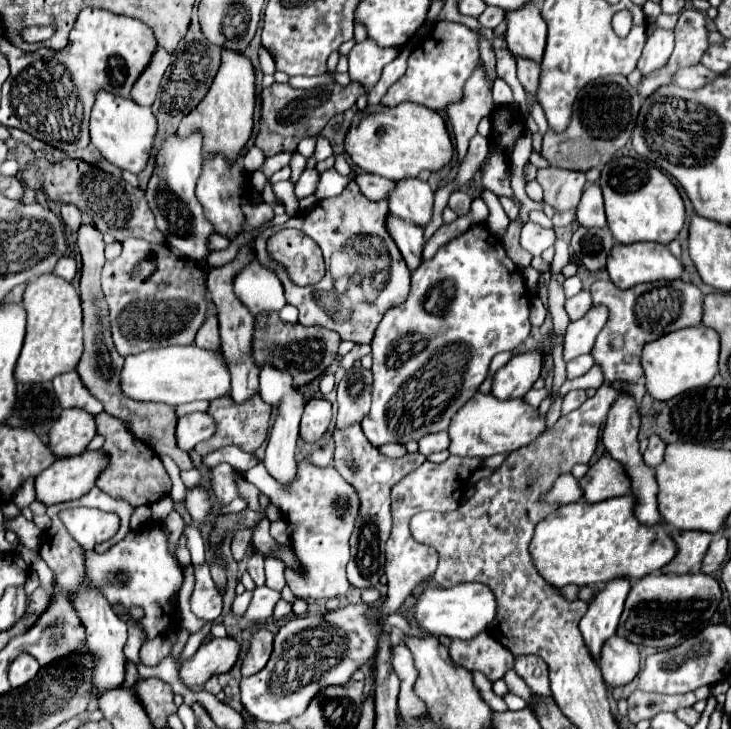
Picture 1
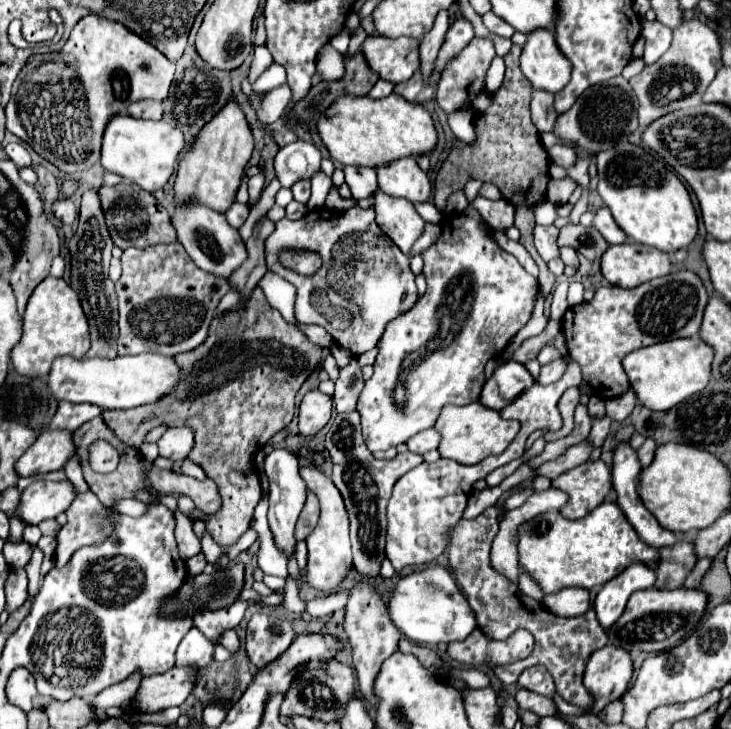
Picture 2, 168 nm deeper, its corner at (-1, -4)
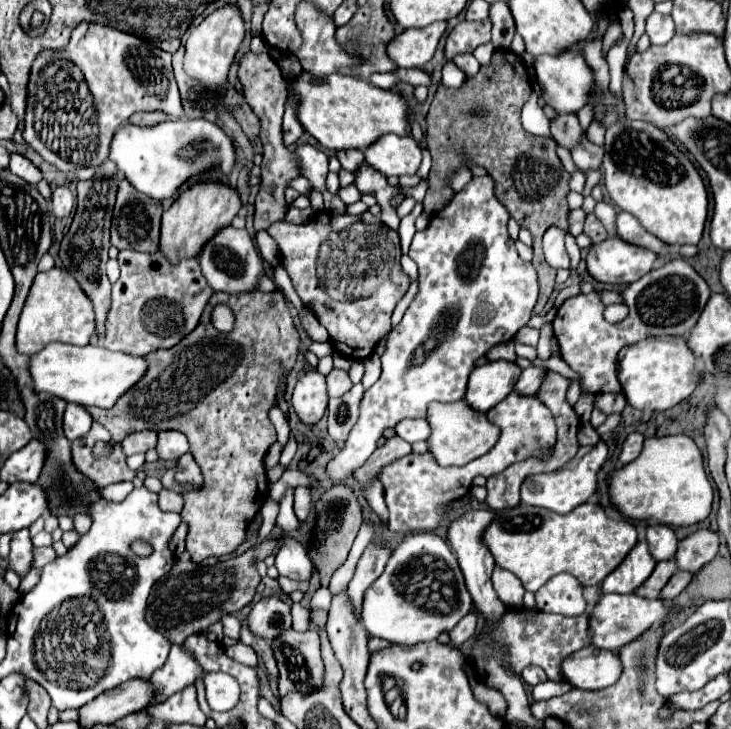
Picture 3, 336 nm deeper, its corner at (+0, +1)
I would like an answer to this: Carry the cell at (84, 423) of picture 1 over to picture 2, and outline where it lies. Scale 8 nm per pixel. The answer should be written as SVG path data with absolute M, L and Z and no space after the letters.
M44 430L28 452L16 462L16 474L20 478L62 470L72 456L74 444L66 430Z

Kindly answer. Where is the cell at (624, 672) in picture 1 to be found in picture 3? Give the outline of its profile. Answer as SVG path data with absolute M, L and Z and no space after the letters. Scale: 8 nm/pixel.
M583 647L563 661L565 681L583 691L597 691L613 685L621 677L623 665L617 653L607 649Z

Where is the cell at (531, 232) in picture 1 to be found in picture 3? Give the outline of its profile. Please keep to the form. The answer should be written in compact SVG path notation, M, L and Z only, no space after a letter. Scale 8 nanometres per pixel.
M549 227L543 235L543 251L545 251L545 259L551 267L561 269L561 267L569 267L569 255L565 251L565 229L559 227Z

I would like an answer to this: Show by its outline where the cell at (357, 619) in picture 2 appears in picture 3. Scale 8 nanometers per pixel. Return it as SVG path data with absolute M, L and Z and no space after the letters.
M367 545L365 553L361 555L359 563L357 563L357 571L347 587L347 597L355 609L357 619L361 619L361 605L363 605L363 595L365 591L371 587L371 583L375 579L379 579L379 575L385 569L385 563L389 559L391 551L385 545Z

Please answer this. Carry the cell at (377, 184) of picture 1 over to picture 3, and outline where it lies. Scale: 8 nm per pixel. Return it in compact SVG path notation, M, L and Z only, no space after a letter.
M351 149L351 151L347 151L347 153L345 153L345 151L339 151L339 153L335 153L335 155L337 155L341 167L347 169L347 171L351 171L351 173L355 173L355 171L363 165L363 161L365 161L363 153L361 153L361 151L355 151L355 149Z

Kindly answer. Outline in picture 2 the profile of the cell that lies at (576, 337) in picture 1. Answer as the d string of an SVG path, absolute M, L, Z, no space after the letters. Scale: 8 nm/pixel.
M558 358L558 360L554 360L554 362L546 364L546 366L542 366L540 376L536 378L536 382L542 384L542 386L552 384L552 382L556 382L556 380L564 374L564 368L566 368L566 360L564 360L564 358Z

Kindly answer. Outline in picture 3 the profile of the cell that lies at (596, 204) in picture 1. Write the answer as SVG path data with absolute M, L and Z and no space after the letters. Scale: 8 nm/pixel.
M617 213L617 219L615 219L615 233L617 237L621 237L623 241L627 243L633 243L633 245L641 245L641 247L647 247L655 253L663 253L665 249L665 243L661 243L657 237L653 237L651 233L647 233L639 221L635 221L635 217L631 217L629 213Z

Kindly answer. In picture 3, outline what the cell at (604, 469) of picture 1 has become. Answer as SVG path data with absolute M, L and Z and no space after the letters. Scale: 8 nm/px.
M597 443L593 447L581 447L577 451L577 455L563 465L563 469L557 469L553 473L541 473L541 475L531 475L523 481L521 487L521 499L527 505L537 505L537 507L545 507L551 509L559 515L571 513L577 505L583 505L595 491L597 491L597 473L601 469L601 465L607 459L607 445L605 443Z

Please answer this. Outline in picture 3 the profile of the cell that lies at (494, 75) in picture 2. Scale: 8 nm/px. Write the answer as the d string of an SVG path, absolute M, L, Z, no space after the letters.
M485 43L485 45L481 45L479 49L475 49L475 55L473 55L473 57L475 57L483 67L487 67L487 65L491 65L493 51L495 51L495 47L493 47L491 43Z

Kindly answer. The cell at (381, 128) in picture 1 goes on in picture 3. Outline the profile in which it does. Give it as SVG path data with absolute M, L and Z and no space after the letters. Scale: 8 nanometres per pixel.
M337 73L319 83L299 77L293 83L293 91L299 95L297 117L303 129L331 151L365 151L385 133L395 133L399 137L407 135L409 103L395 91L385 91L369 81Z

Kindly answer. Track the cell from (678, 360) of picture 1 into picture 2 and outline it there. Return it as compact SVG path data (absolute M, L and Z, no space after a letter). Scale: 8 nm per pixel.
M694 336L694 338L676 338L630 352L622 360L622 366L628 374L630 388L636 392L640 404L646 406L648 410L662 412L680 404L688 396L702 392L708 386L712 358L714 352L710 350L710 346L704 344L698 336Z

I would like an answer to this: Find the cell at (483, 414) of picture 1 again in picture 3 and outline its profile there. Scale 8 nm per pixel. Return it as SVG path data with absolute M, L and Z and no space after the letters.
M461 399L455 403L431 403L429 409L429 417L427 417L429 425L431 425L431 437L427 439L429 443L429 451L435 455L437 463L441 467L449 467L449 465L465 465L481 455L485 455L499 439L499 427L493 425L485 413L471 409L471 405Z

